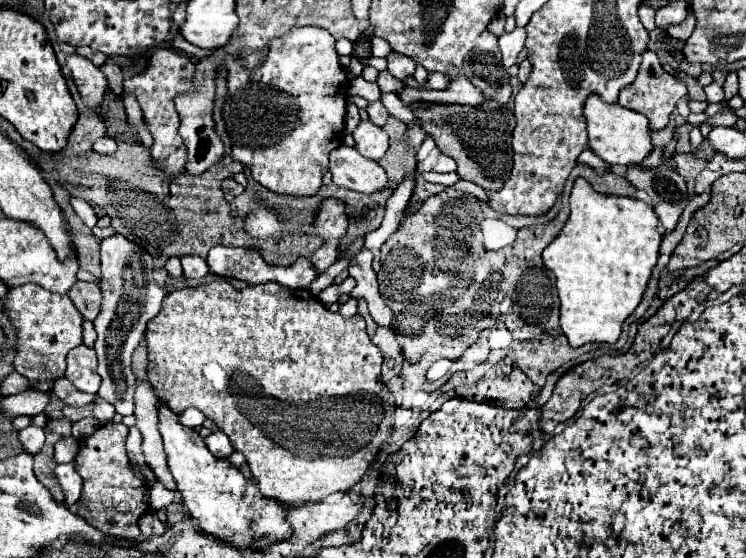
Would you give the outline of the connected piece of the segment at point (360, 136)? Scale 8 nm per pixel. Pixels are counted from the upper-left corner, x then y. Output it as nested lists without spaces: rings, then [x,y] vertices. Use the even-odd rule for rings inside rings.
[[[362,120],[352,136],[356,140],[356,150],[370,160],[382,158],[388,150],[388,134],[370,120]]]

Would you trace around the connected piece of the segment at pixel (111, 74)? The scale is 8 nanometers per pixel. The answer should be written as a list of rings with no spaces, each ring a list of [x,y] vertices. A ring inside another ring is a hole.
[[[108,60],[108,62],[102,66],[102,72],[106,74],[106,78],[108,78],[108,82],[110,82],[110,90],[112,90],[116,96],[122,96],[122,92],[124,92],[124,86],[122,86],[122,82],[124,82],[122,70],[120,70],[112,60]]]

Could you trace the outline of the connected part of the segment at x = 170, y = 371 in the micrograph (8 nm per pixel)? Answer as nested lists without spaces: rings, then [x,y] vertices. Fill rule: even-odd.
[[[208,282],[200,284],[198,288],[184,288],[184,290],[174,290],[164,296],[162,300],[162,310],[158,316],[154,316],[148,322],[146,328],[146,342],[148,342],[148,382],[154,386],[156,396],[166,402],[166,406],[174,412],[180,414],[188,406],[200,408],[206,418],[214,420],[220,430],[226,432],[230,442],[238,452],[242,452],[250,464],[252,476],[260,488],[260,492],[266,498],[274,498],[280,502],[286,502],[288,506],[302,506],[308,502],[320,502],[326,496],[334,492],[350,492],[356,482],[362,480],[370,464],[378,458],[380,446],[386,442],[394,420],[392,412],[396,408],[392,392],[382,384],[380,380],[380,368],[384,362],[384,356],[380,348],[376,348],[366,334],[366,324],[360,314],[352,318],[344,318],[342,314],[330,312],[318,298],[310,294],[310,290],[292,290],[276,282],[266,282],[258,286],[248,286],[244,290],[236,290],[230,282]]]

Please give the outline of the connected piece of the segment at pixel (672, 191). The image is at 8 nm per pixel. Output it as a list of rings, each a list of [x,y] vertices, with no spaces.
[[[666,148],[662,164],[654,170],[640,170],[638,166],[630,166],[624,176],[634,188],[644,190],[654,200],[654,210],[666,232],[672,232],[678,226],[680,214],[688,204],[684,178],[666,166],[670,162],[670,154],[672,148]]]

